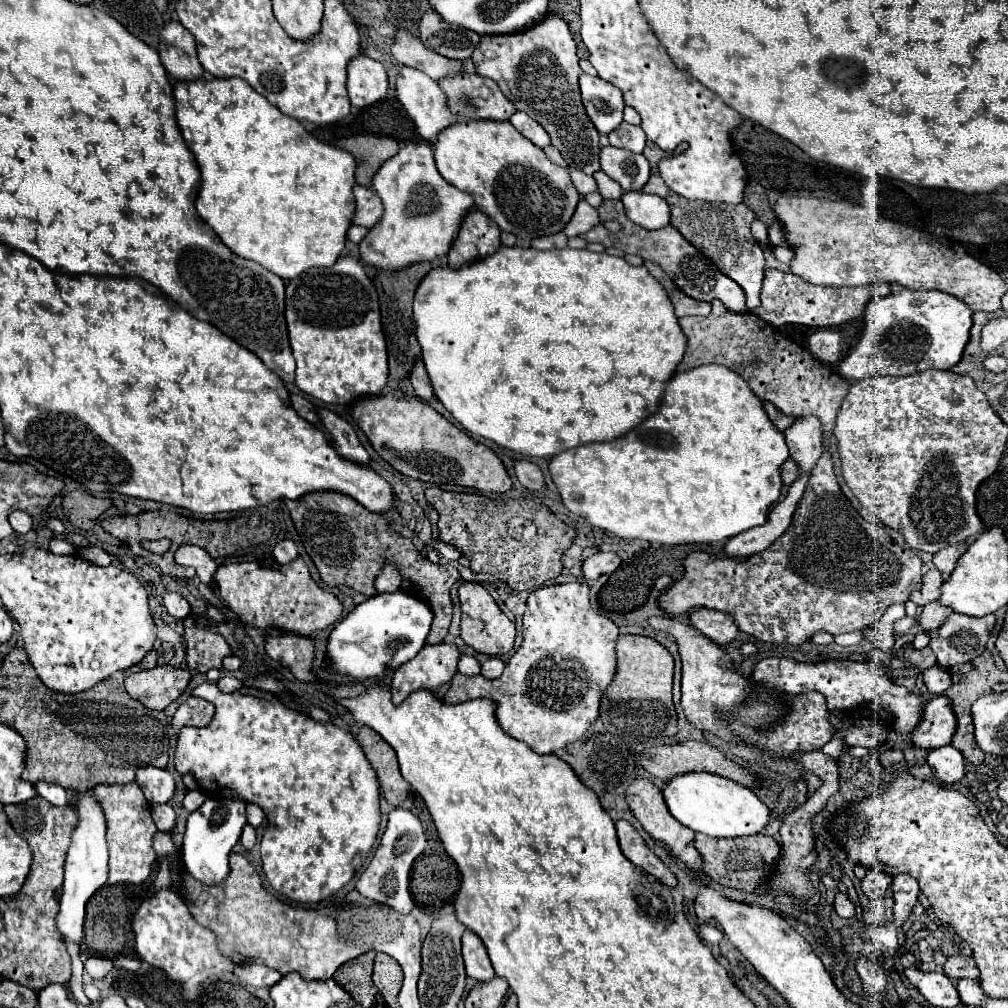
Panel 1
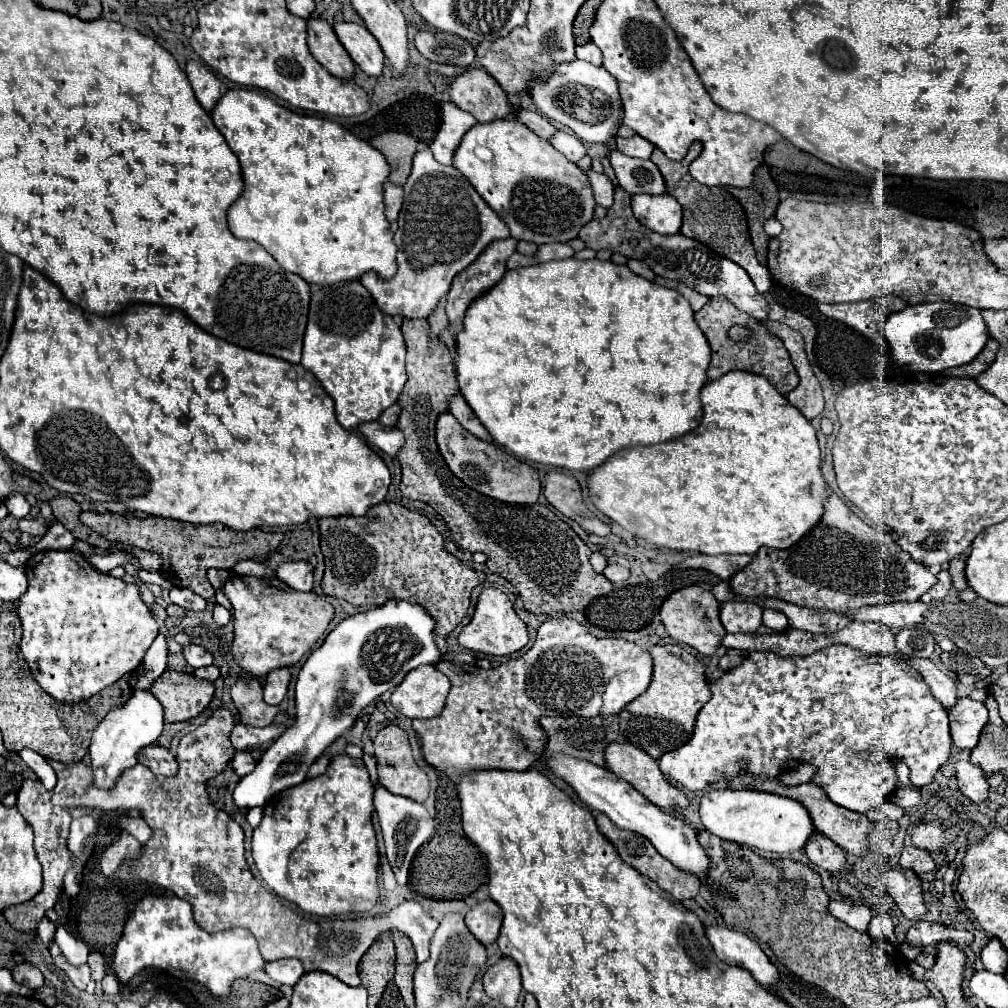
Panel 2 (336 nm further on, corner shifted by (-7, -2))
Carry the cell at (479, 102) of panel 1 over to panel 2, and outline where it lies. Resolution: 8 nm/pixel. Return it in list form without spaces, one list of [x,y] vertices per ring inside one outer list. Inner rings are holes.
[[[519,109],[517,111],[517,119],[523,123],[523,125],[527,125],[529,129],[533,129],[539,137],[543,137],[543,139],[549,139],[557,129],[555,129],[555,125],[551,125],[549,121],[547,121],[547,117],[543,117],[541,113],[537,113],[537,111],[529,111],[529,109]]]

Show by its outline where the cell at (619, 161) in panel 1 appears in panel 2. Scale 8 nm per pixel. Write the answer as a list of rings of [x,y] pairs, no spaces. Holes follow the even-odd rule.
[[[611,151],[609,161],[617,175],[617,183],[629,195],[635,195],[635,193],[661,195],[661,193],[665,193],[665,181],[655,163],[645,161],[645,159],[641,161],[641,159],[627,157],[621,151]]]

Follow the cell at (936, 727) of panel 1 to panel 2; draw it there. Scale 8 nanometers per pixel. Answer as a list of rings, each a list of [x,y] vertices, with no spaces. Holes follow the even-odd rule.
[[[959,699],[951,711],[951,739],[957,749],[973,749],[977,745],[979,733],[987,723],[987,707],[973,699]]]

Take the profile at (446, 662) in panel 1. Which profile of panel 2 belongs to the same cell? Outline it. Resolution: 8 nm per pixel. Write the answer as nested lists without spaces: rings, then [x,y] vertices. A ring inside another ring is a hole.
[[[435,665],[417,667],[393,691],[391,705],[409,719],[429,719],[441,713],[449,689],[449,677]]]

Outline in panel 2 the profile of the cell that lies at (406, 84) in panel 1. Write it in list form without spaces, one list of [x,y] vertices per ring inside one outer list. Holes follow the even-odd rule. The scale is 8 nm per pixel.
[[[441,103],[441,127],[431,141],[431,151],[435,159],[443,165],[451,165],[453,153],[461,141],[461,137],[475,125],[475,117],[465,113],[453,103]]]

